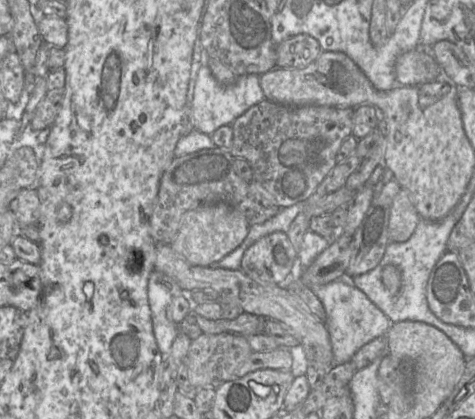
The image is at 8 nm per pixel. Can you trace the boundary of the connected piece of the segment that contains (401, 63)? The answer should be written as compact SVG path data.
M418 47L414 50L400 55L395 63L396 81L404 86L413 86L434 81L444 73L432 53L426 53L423 48Z

